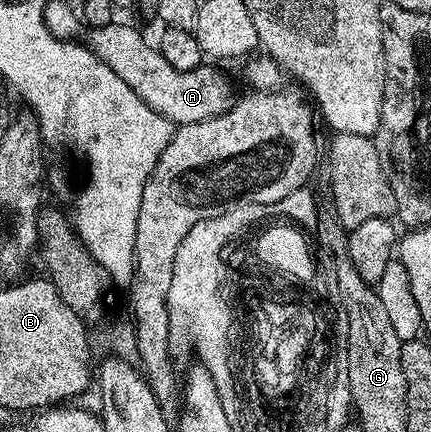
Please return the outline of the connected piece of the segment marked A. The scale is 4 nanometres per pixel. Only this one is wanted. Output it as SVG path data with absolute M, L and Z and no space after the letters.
M120 21L92 28L88 34L87 46L99 57L99 61L106 63L116 75L123 77L123 81L127 81L127 85L131 85L131 89L135 89L137 96L147 106L155 109L155 113L159 113L170 123L180 125L182 123L207 121L211 117L219 117L233 108L235 94L233 95L233 87L229 84L229 79L223 72L216 71L215 68L208 67L208 65L202 65L190 71L175 69L175 65L171 65L167 61L167 57L163 57L152 42L145 43L144 37L135 28L128 27L127 24L120 23Z

